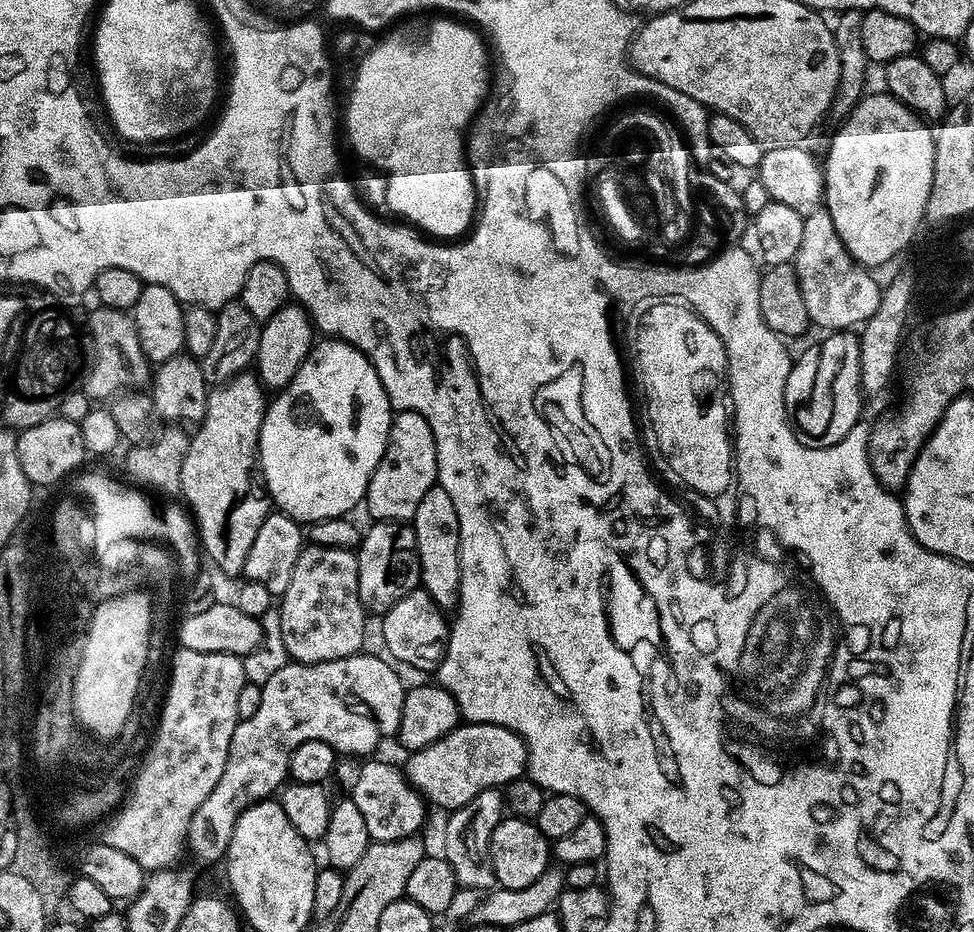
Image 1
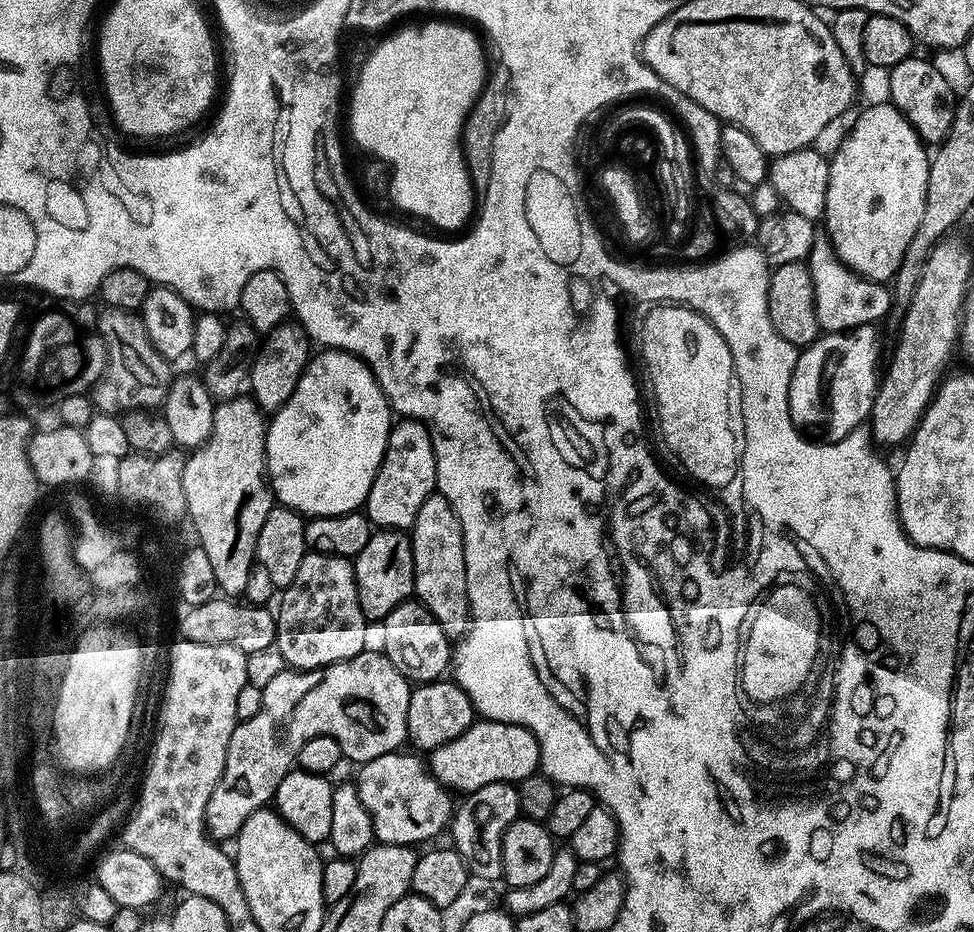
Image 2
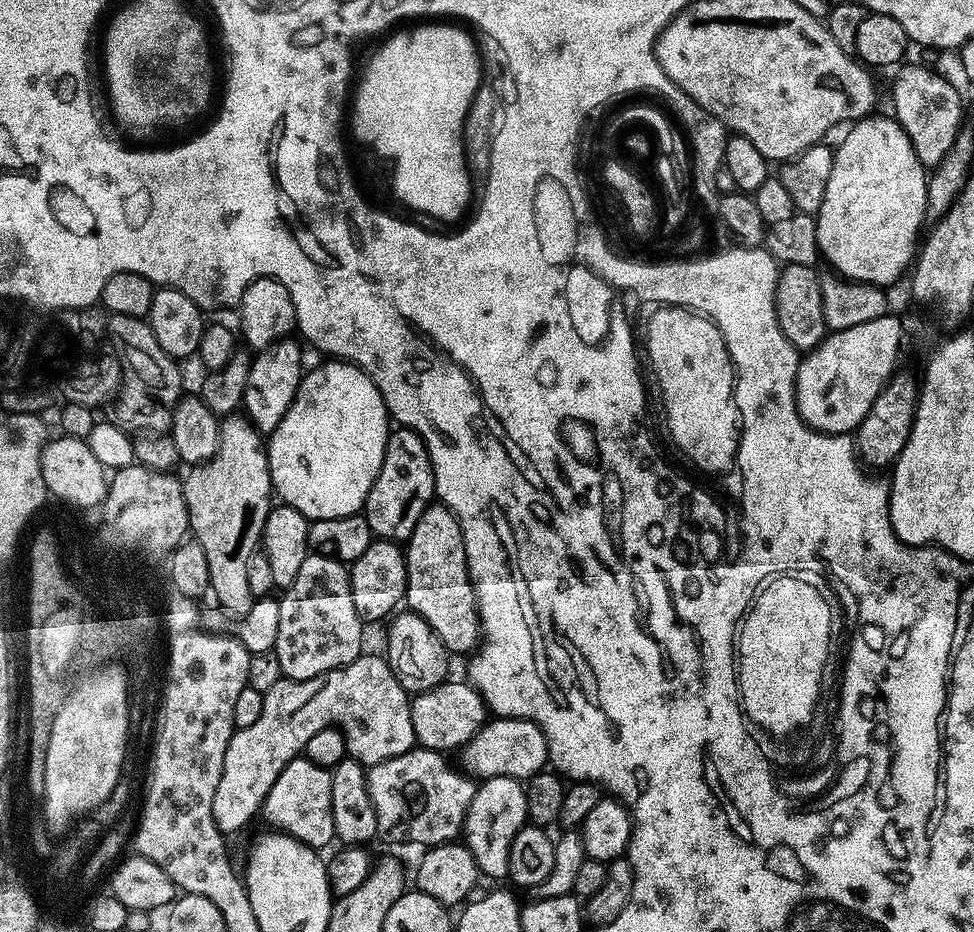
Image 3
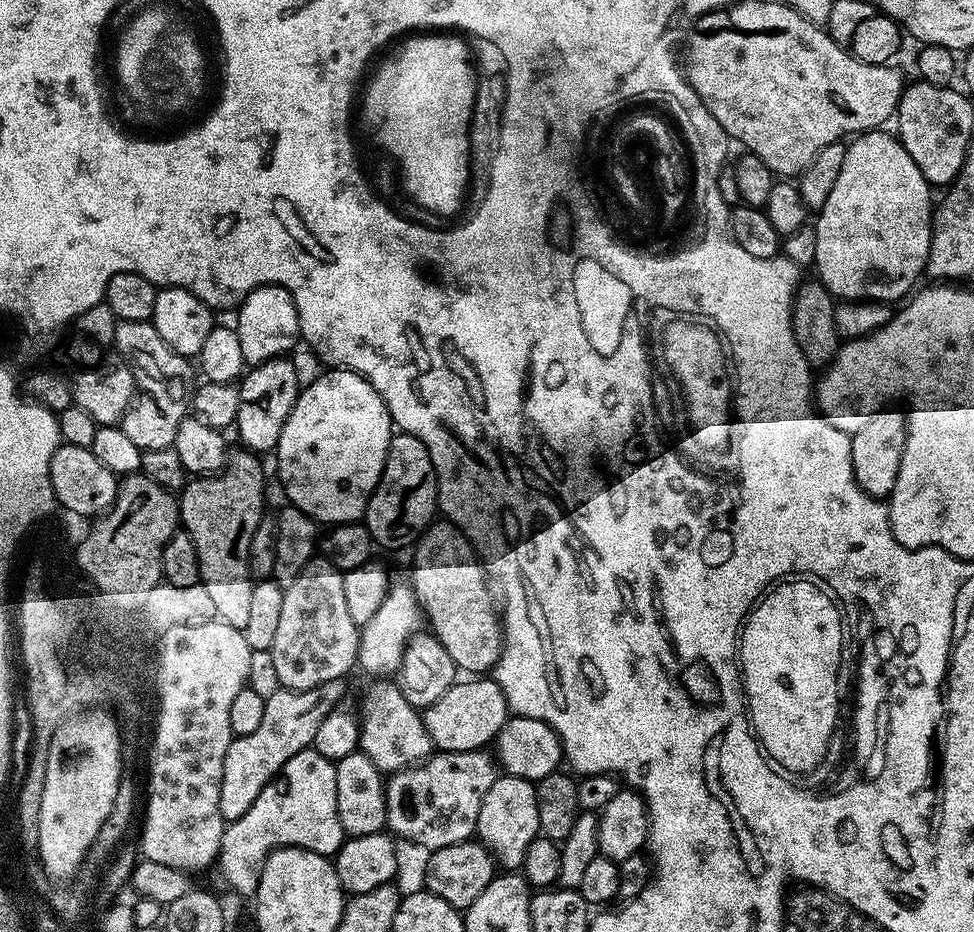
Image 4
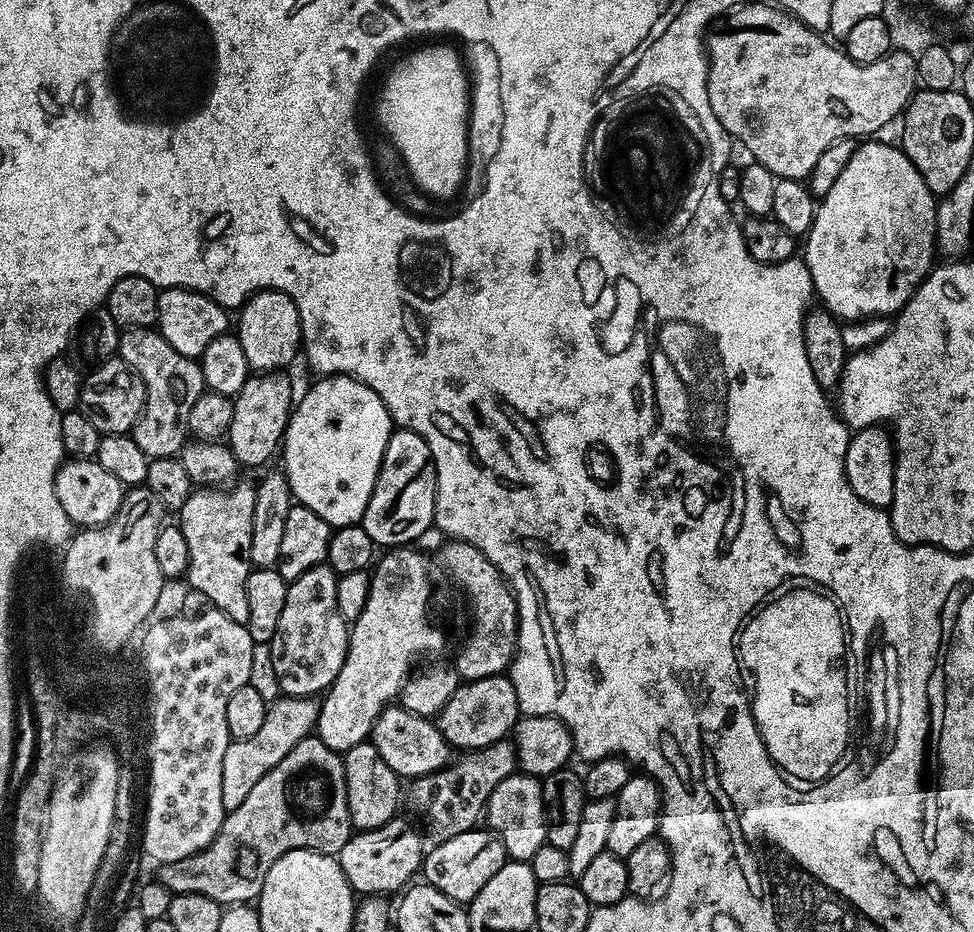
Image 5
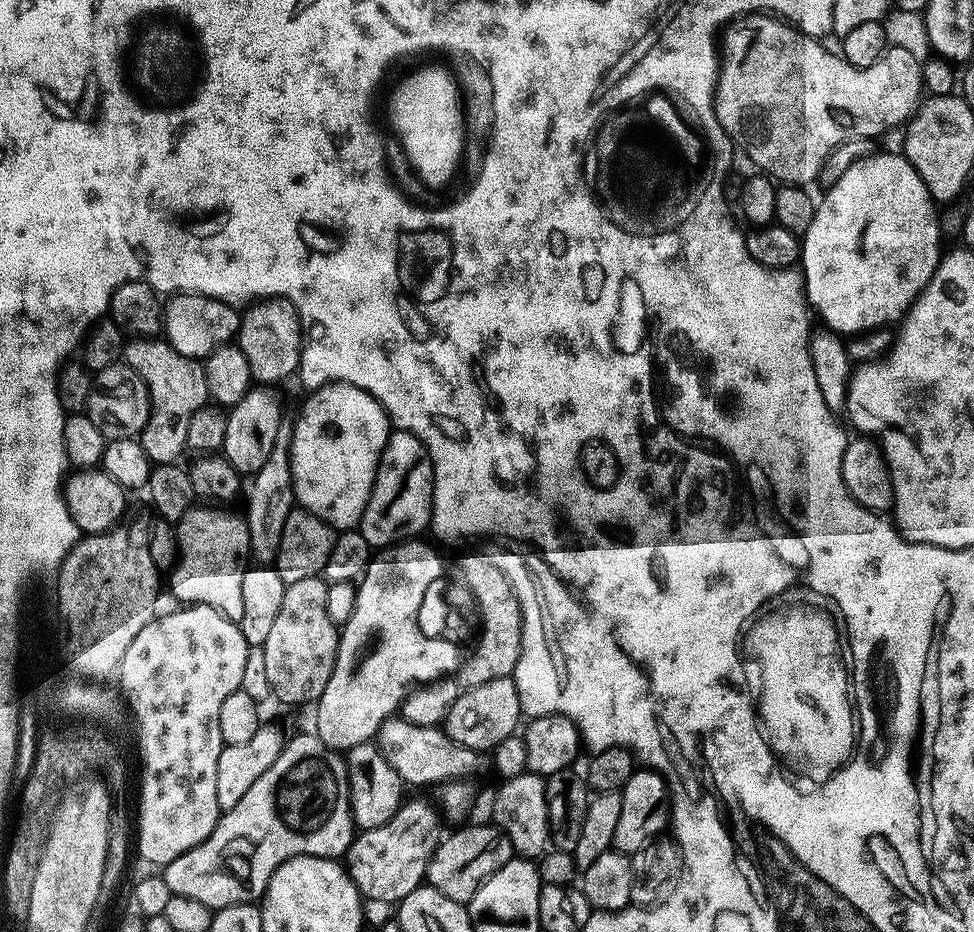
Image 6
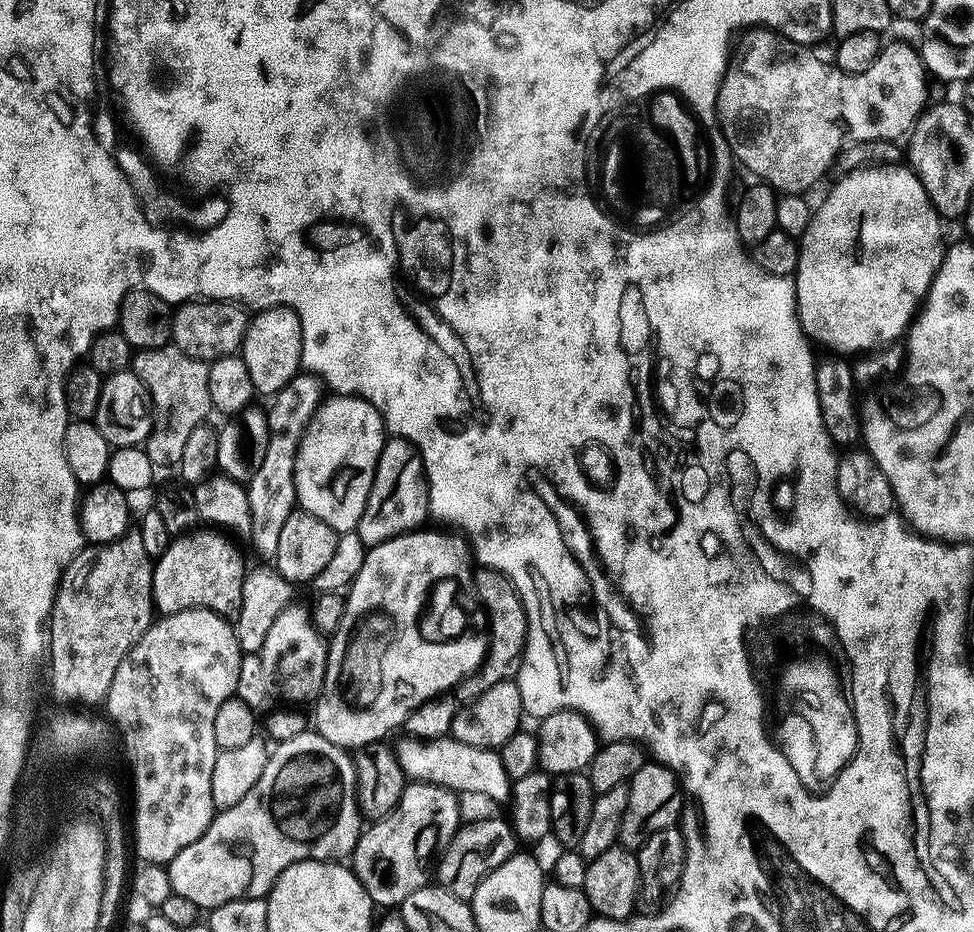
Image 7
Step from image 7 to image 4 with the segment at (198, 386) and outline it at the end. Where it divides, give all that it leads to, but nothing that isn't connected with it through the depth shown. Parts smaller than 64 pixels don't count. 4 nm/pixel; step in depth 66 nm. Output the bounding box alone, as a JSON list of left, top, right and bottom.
[114,322,198,453]

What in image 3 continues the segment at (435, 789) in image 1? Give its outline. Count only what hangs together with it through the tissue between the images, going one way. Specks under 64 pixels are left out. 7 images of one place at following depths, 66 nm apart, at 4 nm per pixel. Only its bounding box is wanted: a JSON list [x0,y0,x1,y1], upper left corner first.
[458,718,548,782]

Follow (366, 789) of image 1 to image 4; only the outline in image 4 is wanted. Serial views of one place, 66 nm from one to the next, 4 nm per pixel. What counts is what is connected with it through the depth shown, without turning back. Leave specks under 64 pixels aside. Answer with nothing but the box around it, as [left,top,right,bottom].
[387,751,498,850]

